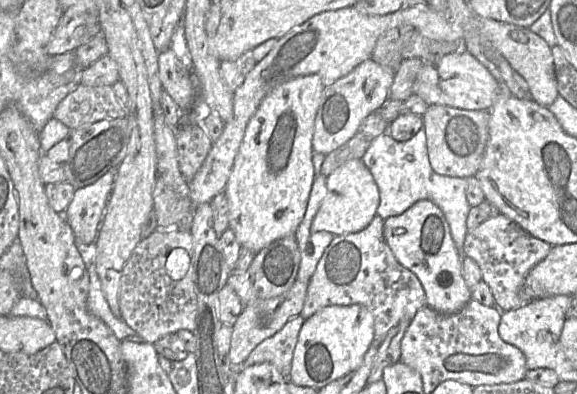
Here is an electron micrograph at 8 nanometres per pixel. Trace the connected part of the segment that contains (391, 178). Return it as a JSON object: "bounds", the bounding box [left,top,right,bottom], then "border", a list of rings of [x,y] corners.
{"bounds":[362,125,471,254],"border":[[[424,125],[407,141],[396,141],[388,132],[373,138],[362,161],[370,170],[379,189],[377,215],[385,220],[402,214],[419,200],[430,200],[443,212],[455,246],[462,254],[468,231],[466,220],[471,207],[466,197],[467,179],[440,175],[433,170],[428,157]]]}

